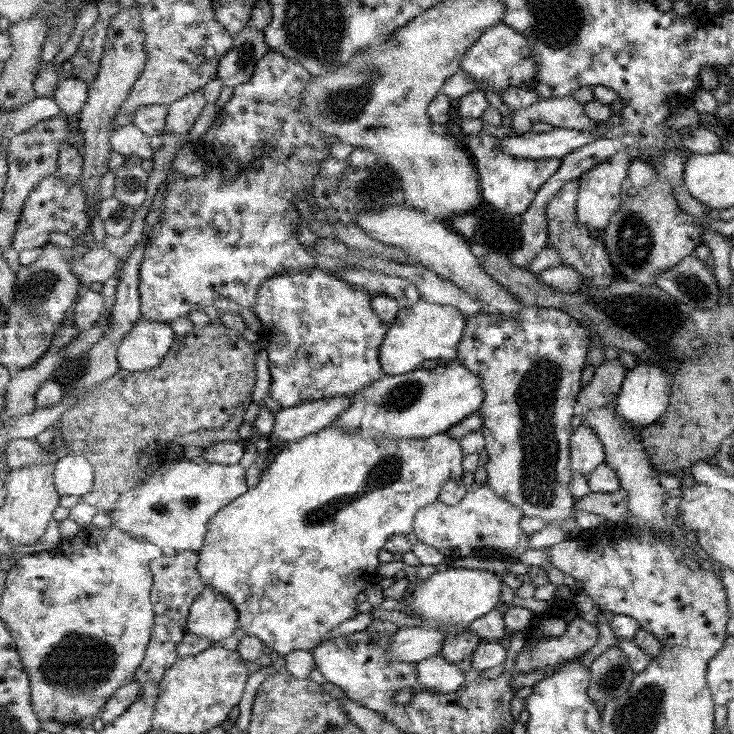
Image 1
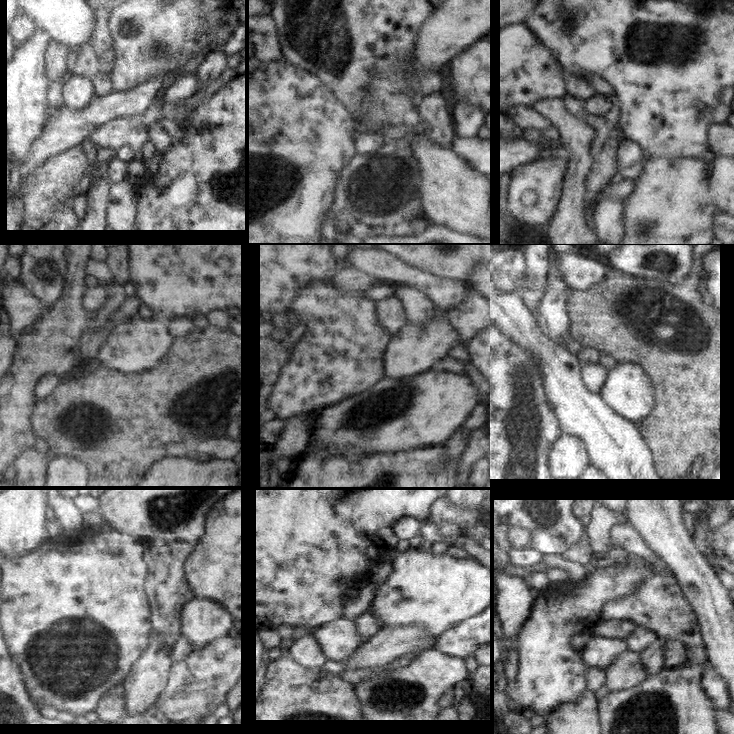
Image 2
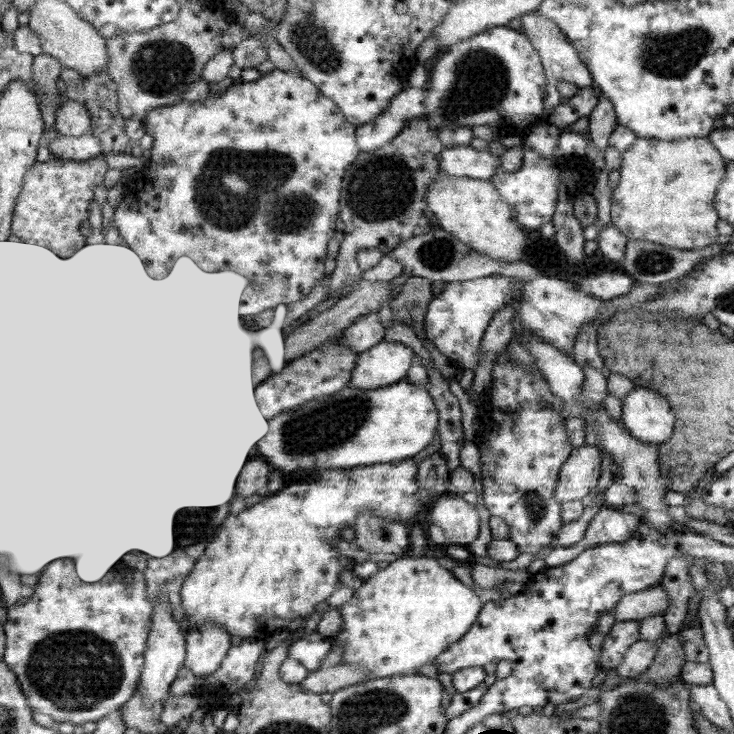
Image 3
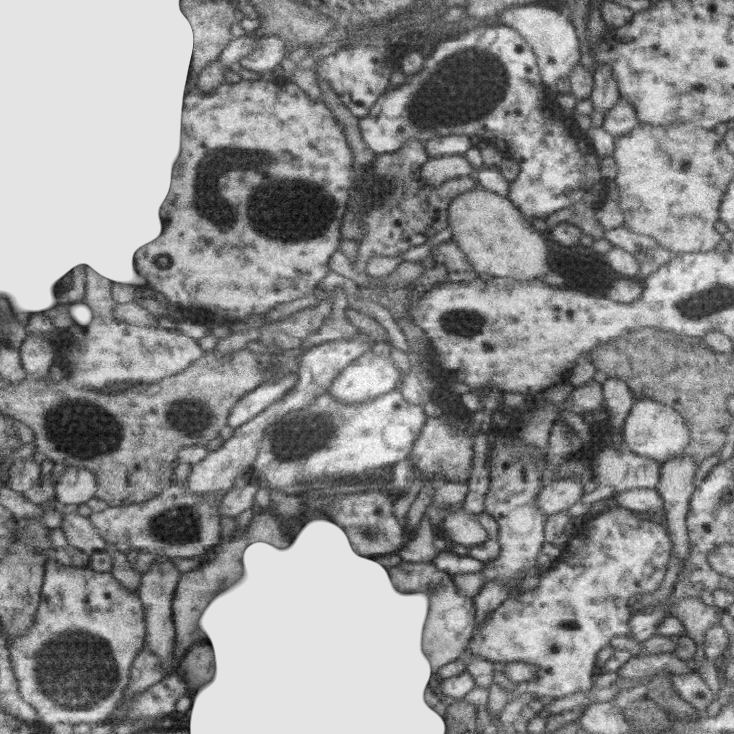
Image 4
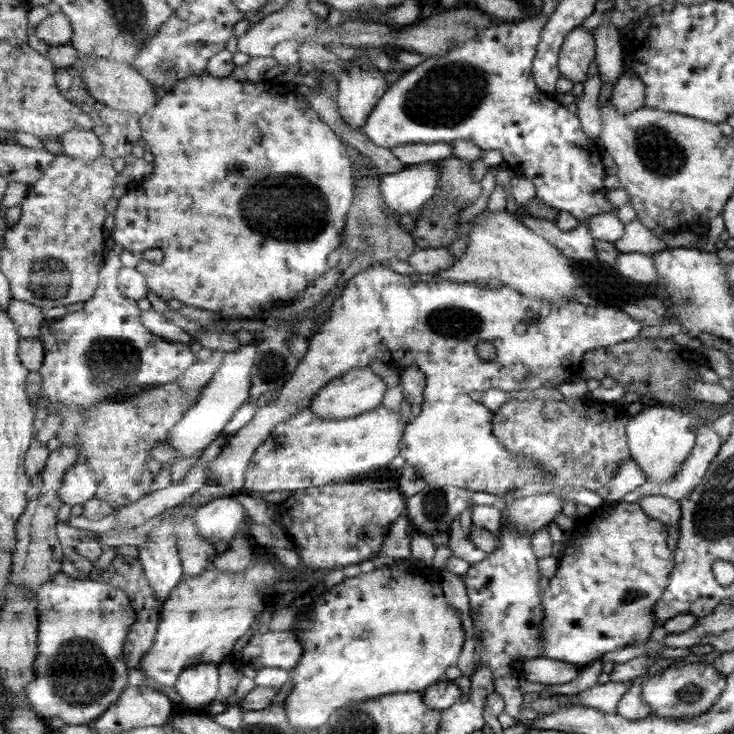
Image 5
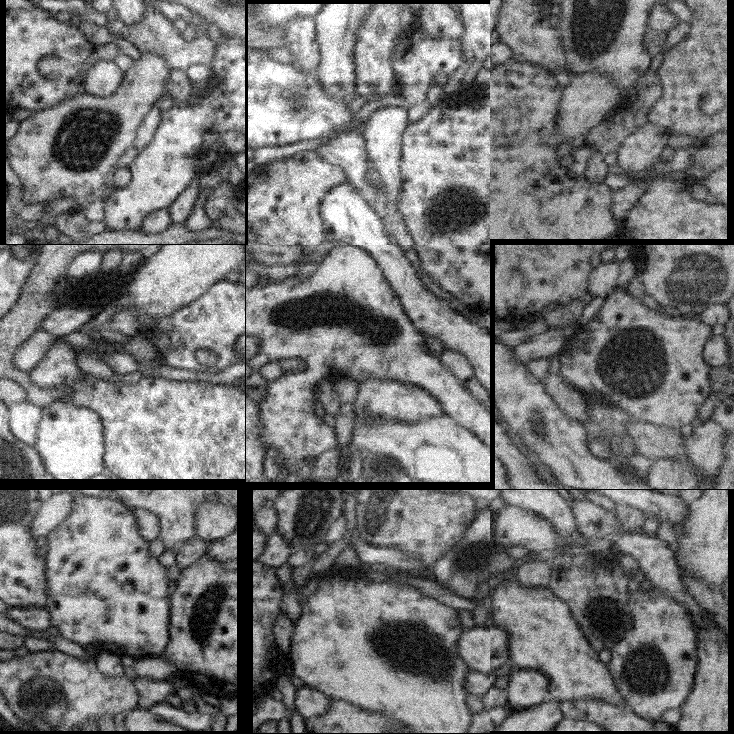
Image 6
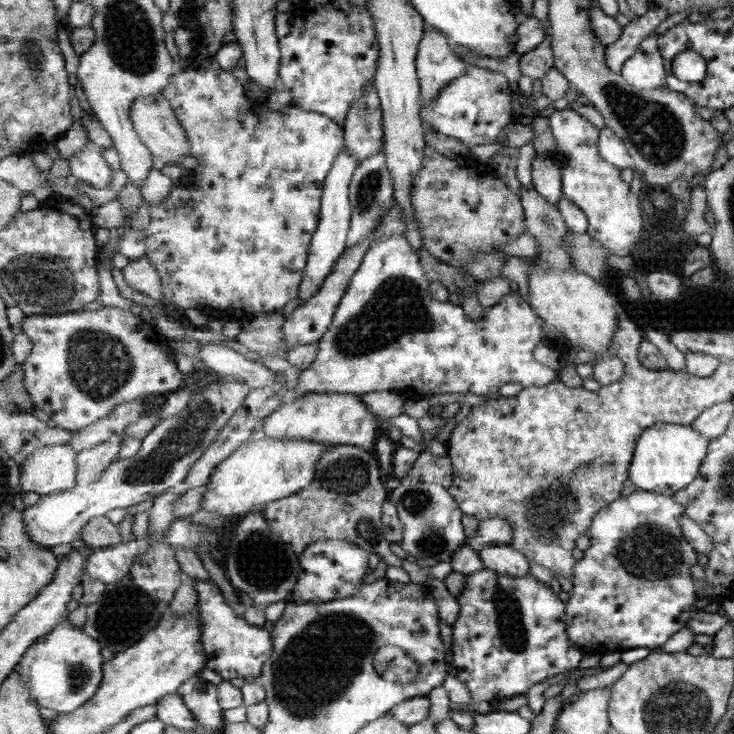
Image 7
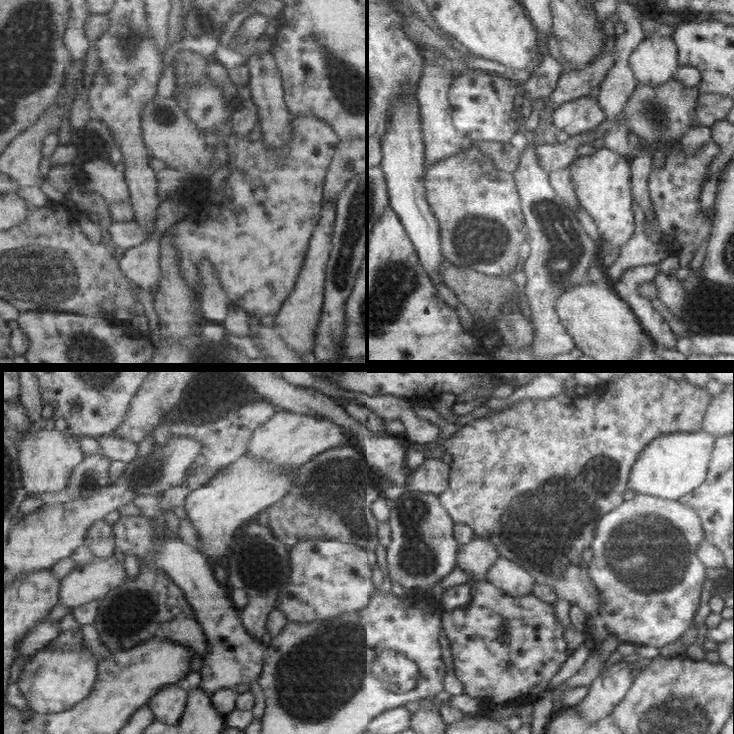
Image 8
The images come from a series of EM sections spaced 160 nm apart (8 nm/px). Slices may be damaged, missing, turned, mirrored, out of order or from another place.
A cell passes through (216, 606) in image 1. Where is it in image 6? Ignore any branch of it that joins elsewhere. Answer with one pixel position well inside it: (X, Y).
(525, 687)

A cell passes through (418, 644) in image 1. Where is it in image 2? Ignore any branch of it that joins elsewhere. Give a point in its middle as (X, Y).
(390, 644)

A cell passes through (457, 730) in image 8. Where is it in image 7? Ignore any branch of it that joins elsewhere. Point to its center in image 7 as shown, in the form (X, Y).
(508, 726)

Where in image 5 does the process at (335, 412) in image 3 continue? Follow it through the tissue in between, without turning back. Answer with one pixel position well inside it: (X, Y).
(306, 452)

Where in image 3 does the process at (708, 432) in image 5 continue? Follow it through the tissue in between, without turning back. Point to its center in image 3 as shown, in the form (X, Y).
(678, 583)

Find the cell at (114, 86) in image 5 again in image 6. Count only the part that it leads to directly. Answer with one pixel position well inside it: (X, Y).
(581, 104)

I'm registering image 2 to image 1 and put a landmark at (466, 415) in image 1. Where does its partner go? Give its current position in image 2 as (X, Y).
(481, 412)

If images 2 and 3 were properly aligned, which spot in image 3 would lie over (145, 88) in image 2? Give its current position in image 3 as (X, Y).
(138, 103)

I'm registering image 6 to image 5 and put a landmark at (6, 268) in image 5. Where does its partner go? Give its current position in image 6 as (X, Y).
(732, 267)

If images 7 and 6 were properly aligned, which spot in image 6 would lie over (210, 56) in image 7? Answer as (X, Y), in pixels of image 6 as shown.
(516, 50)

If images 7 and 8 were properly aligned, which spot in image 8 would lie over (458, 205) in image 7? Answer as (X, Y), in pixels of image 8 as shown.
(459, 197)

